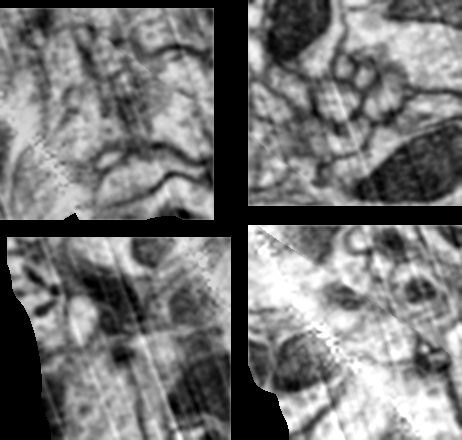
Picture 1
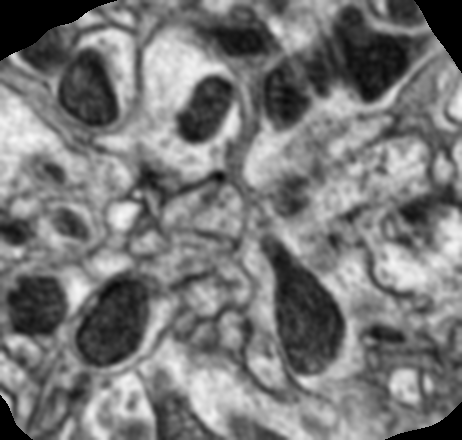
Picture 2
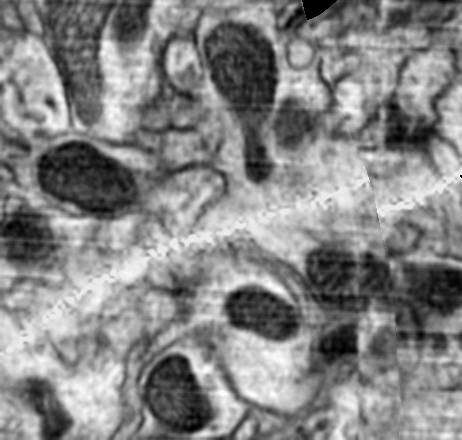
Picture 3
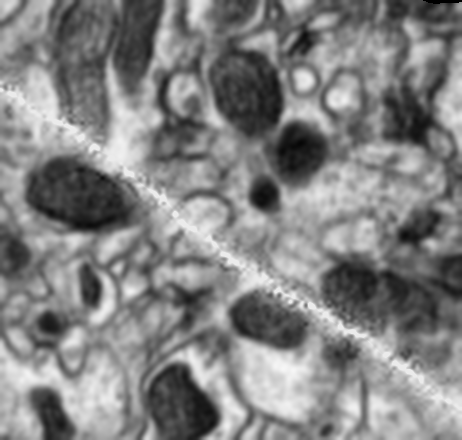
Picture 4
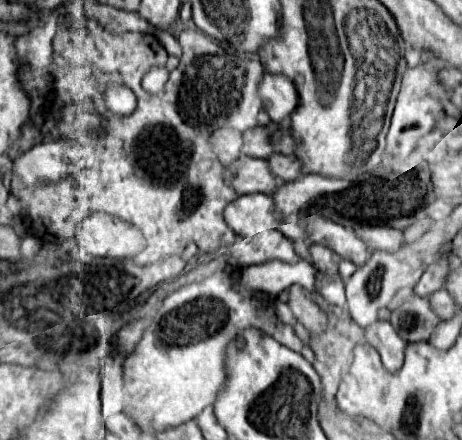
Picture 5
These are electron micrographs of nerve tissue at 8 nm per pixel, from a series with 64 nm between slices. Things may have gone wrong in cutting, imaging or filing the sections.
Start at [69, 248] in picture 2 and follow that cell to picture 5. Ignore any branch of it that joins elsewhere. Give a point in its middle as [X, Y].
[367, 292]

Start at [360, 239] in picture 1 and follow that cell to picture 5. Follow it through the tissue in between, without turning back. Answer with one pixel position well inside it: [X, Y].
[444, 336]

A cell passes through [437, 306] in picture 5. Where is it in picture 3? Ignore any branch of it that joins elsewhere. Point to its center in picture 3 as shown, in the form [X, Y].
[24, 289]

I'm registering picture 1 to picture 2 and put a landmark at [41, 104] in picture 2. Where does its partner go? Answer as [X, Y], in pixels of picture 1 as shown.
[285, 319]

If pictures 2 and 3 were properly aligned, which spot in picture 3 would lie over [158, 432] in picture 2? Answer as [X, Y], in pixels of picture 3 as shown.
[55, 63]

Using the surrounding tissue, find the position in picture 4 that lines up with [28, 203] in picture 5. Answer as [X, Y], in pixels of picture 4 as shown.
[430, 202]

